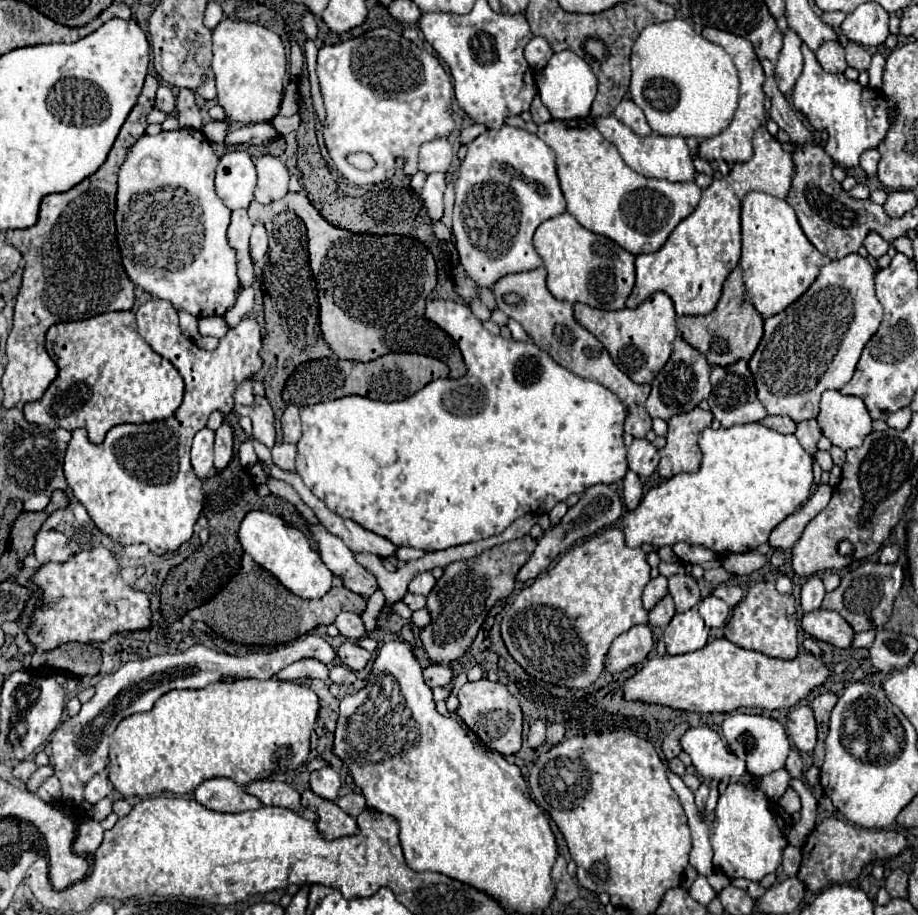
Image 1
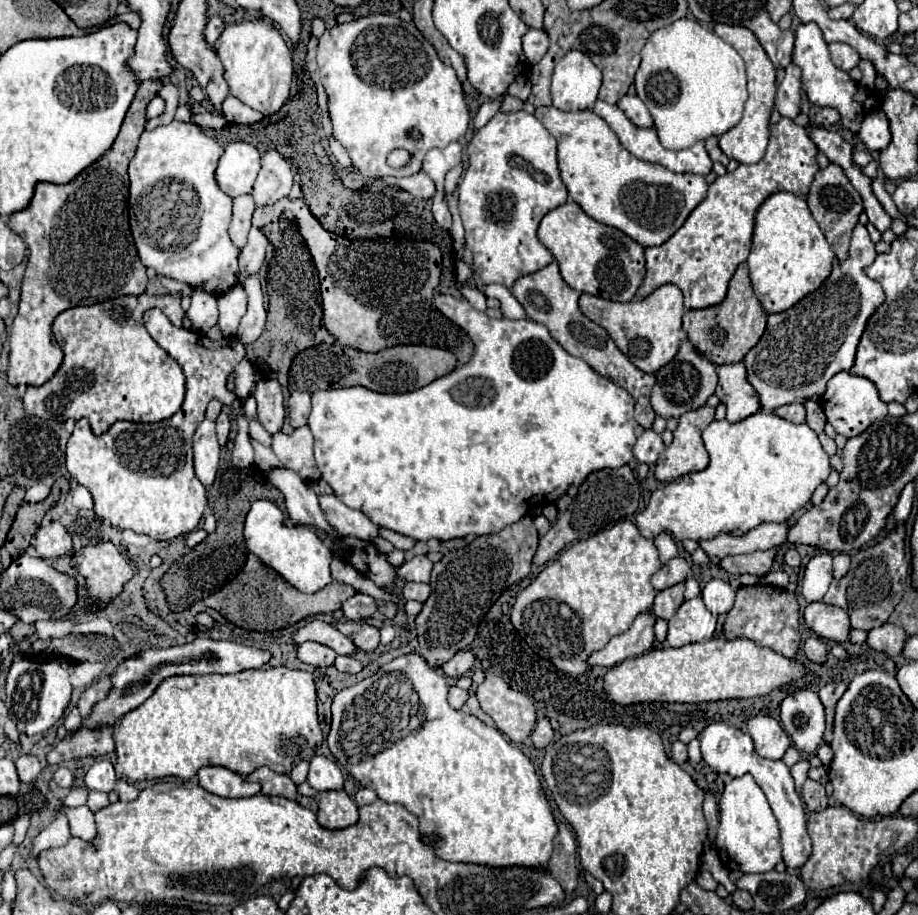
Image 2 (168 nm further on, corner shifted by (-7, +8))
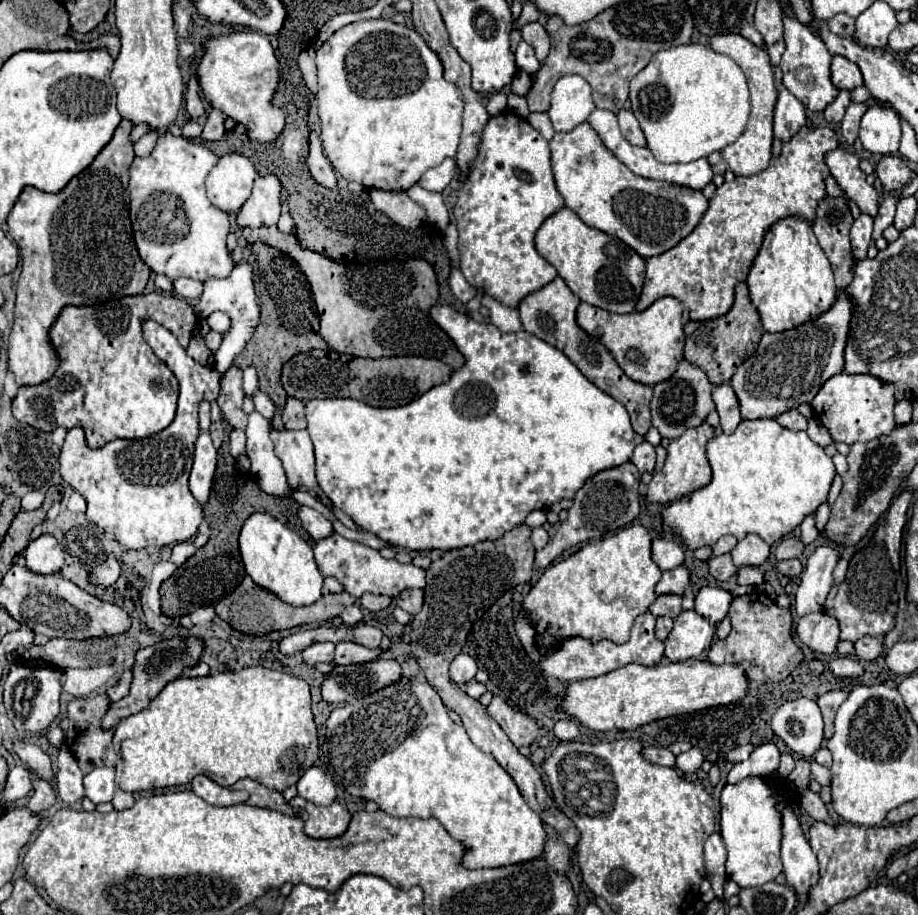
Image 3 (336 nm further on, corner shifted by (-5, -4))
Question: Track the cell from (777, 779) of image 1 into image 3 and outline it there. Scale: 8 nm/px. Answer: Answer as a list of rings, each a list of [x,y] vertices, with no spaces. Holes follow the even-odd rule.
[[[782,753],[780,767],[778,767],[778,773],[780,773],[782,777],[788,777],[788,775],[790,775],[790,771],[794,769],[794,765],[796,765],[796,759],[794,759],[790,753]]]

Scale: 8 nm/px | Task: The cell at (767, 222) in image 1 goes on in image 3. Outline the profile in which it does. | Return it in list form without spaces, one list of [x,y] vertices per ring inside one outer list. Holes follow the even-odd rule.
[[[786,217],[772,225],[754,259],[746,285],[752,305],[758,309],[764,331],[768,333],[782,333],[820,317],[838,297],[830,261],[820,249],[812,227],[800,217]]]

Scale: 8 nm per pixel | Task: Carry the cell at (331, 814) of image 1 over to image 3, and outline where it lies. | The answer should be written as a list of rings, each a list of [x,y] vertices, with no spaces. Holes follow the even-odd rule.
[[[294,797],[290,801],[292,807],[302,807],[308,811],[308,821],[304,823],[304,833],[312,839],[330,839],[340,837],[350,823],[350,813],[340,803],[332,803],[328,807],[314,805],[302,797]]]

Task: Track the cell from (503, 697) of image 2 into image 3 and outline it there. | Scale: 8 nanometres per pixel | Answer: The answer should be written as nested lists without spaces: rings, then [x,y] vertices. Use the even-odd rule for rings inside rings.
[[[494,695],[492,703],[488,705],[488,713],[494,717],[494,721],[504,729],[504,733],[510,737],[510,741],[516,747],[522,745],[530,745],[536,737],[538,737],[538,725],[532,717],[524,715],[524,713],[516,713],[508,707],[508,703],[504,699],[500,699],[498,695]]]

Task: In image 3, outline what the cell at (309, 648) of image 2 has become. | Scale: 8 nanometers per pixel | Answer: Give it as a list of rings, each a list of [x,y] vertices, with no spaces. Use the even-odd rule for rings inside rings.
[[[330,641],[312,643],[312,645],[308,645],[308,647],[302,651],[304,663],[308,663],[308,665],[320,663],[320,661],[332,663],[332,661],[334,661],[334,649],[336,649],[336,645],[334,645],[334,643],[330,643]]]

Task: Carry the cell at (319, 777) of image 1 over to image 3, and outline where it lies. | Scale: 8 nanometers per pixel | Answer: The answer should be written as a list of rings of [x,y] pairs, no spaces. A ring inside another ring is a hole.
[[[310,767],[296,783],[298,795],[316,803],[330,805],[336,799],[336,787],[320,767]]]

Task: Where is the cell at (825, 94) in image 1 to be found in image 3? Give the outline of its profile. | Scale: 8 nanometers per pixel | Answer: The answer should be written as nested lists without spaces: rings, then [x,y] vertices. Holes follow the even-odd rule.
[[[782,15],[782,21],[784,21],[784,43],[786,43],[786,51],[780,61],[780,69],[784,73],[782,83],[794,97],[798,97],[798,101],[806,109],[824,111],[824,107],[832,103],[838,95],[838,89],[830,81],[832,55],[828,53],[822,39],[814,35],[808,27],[804,27],[800,21],[796,21],[794,17],[786,17],[786,15]]]

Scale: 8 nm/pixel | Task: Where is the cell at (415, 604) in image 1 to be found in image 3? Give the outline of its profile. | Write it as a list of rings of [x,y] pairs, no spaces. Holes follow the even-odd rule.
[[[404,589],[396,597],[396,605],[402,607],[404,611],[408,611],[410,615],[416,615],[422,609],[422,601],[424,601],[422,589]]]

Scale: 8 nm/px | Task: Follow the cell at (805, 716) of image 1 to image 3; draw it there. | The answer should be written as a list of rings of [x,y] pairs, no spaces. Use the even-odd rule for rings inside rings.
[[[794,699],[784,703],[772,715],[772,731],[798,757],[812,757],[822,745],[822,713],[812,699]]]

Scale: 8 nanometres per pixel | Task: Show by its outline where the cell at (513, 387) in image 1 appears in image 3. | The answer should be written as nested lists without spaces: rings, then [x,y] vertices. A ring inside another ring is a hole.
[[[434,305],[430,309],[432,319],[446,331],[446,335],[454,341],[458,351],[464,355],[464,365],[452,373],[452,377],[426,391],[420,399],[394,409],[376,409],[368,407],[356,399],[312,399],[306,403],[306,419],[308,433],[314,443],[316,453],[316,479],[322,491],[332,499],[334,507],[344,511],[360,529],[374,533],[386,543],[396,547],[412,549],[412,551],[428,551],[428,549],[458,549],[466,545],[476,545],[488,539],[500,539],[506,531],[524,523],[526,515],[536,509],[548,509],[552,503],[560,499],[572,499],[574,493],[596,473],[604,469],[612,469],[628,461],[634,453],[634,431],[630,427],[628,411],[610,395],[600,391],[594,383],[590,383],[578,367],[556,347],[546,341],[526,333],[502,333],[492,323],[476,323],[468,315],[460,315],[456,309],[448,305]]]

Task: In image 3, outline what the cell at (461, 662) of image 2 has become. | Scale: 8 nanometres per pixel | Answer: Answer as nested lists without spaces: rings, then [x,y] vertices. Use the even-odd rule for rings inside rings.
[[[466,653],[456,655],[454,661],[452,661],[452,665],[450,665],[450,677],[460,687],[464,687],[468,681],[472,681],[474,675],[476,675],[476,671],[478,671],[476,661],[470,655],[466,655]]]

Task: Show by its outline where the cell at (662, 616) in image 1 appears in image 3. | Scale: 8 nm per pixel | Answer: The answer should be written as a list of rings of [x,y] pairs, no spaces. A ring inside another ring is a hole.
[[[660,595],[656,597],[656,601],[650,605],[650,613],[660,617],[660,615],[668,615],[668,617],[678,617],[682,607],[680,607],[682,595]]]

